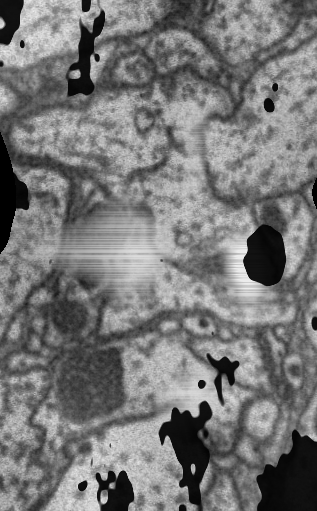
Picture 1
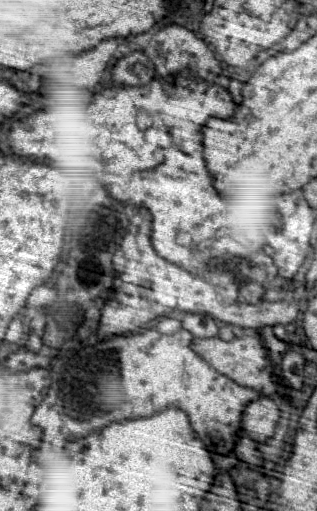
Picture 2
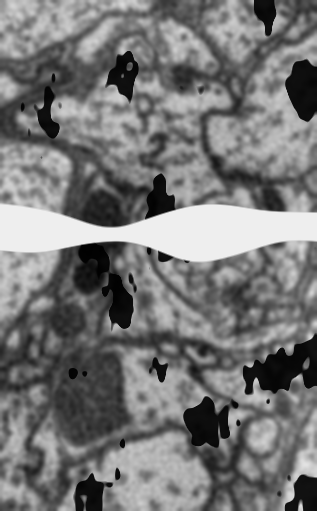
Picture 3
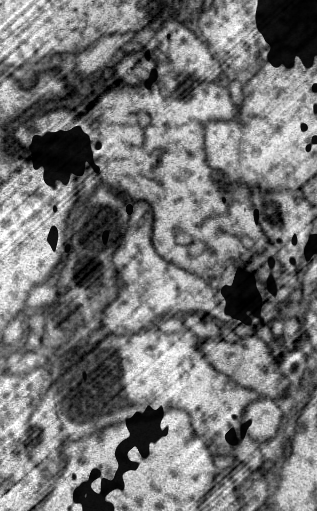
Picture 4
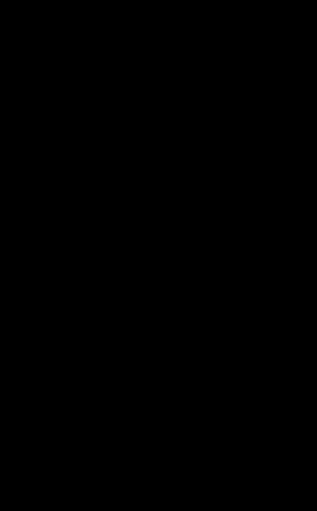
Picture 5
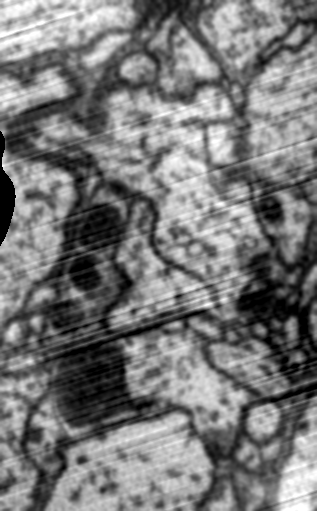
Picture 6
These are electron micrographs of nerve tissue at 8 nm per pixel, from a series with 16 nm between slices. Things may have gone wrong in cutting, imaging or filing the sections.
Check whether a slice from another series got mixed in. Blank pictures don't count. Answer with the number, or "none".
none

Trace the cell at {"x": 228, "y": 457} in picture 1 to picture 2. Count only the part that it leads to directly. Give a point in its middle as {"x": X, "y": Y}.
{"x": 226, "y": 463}

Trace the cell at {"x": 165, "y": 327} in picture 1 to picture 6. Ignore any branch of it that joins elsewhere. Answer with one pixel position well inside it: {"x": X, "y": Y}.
{"x": 173, "y": 324}

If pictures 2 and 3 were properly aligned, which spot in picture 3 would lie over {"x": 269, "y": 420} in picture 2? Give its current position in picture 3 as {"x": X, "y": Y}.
{"x": 268, "y": 436}

